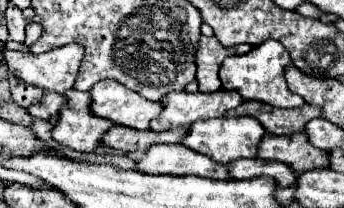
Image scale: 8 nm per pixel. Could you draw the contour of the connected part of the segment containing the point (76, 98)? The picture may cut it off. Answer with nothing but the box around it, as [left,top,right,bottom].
[52,90,114,152]

